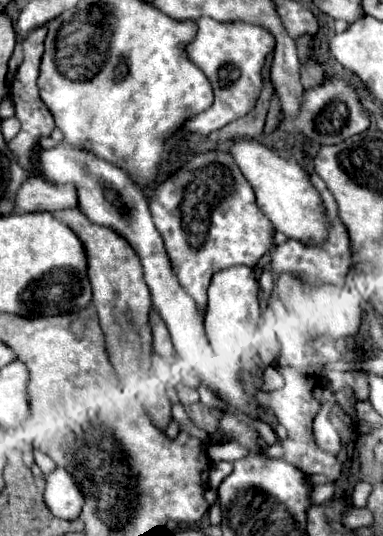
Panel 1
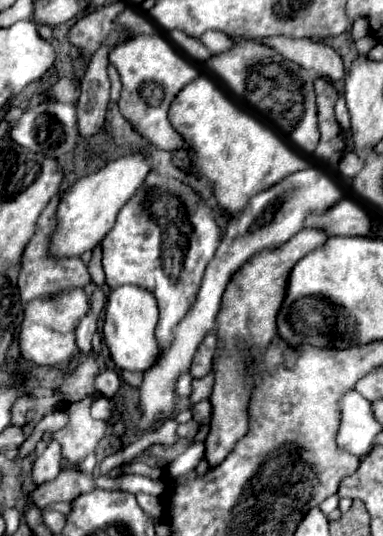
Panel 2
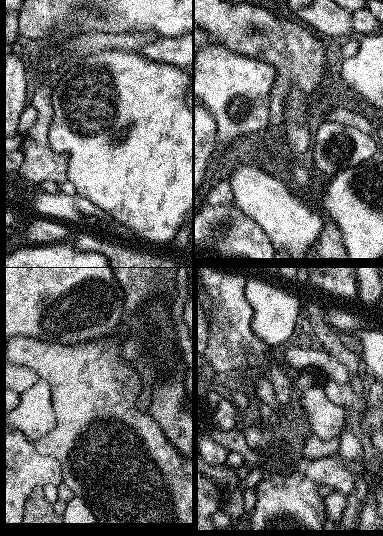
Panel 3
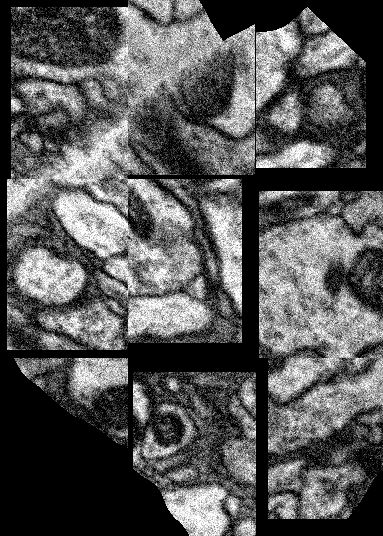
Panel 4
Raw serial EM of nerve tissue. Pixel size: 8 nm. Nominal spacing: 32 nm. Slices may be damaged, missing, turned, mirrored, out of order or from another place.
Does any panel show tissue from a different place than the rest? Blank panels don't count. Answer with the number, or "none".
none

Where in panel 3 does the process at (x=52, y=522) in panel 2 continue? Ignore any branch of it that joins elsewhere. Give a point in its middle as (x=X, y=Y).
(x=336, y=504)

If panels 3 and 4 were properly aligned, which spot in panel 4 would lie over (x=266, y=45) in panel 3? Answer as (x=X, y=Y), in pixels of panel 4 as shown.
(x=299, y=416)

